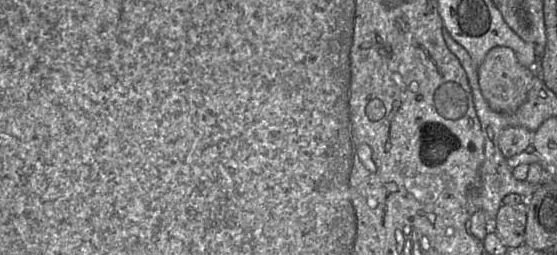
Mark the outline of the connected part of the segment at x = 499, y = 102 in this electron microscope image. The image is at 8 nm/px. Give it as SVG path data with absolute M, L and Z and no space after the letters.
M508 47L490 49L478 67L478 84L490 108L499 113L512 113L526 100L536 72L519 63L515 53Z

